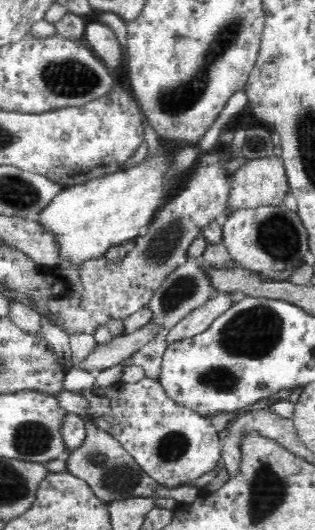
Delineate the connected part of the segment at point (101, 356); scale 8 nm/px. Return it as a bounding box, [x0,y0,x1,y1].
[79,322,157,372]

